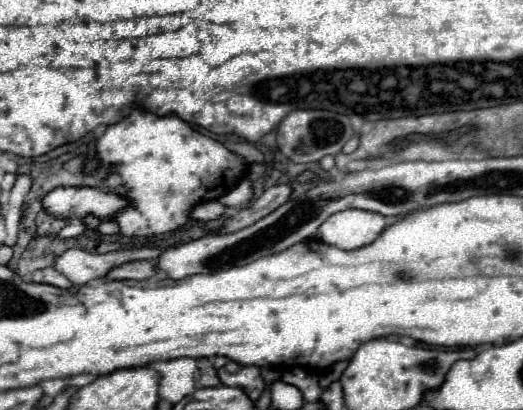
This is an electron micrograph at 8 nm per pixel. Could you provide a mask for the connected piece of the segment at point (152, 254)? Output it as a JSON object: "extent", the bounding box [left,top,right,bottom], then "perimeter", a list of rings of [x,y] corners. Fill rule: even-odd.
{"extent":[55,248,165,286],"perimeter":[[[131,248],[131,250],[117,250],[117,252],[107,252],[107,254],[89,254],[85,250],[67,250],[63,256],[57,258],[55,270],[67,276],[75,286],[89,284],[93,280],[103,280],[109,270],[135,262],[135,260],[157,260],[165,248]]]}

